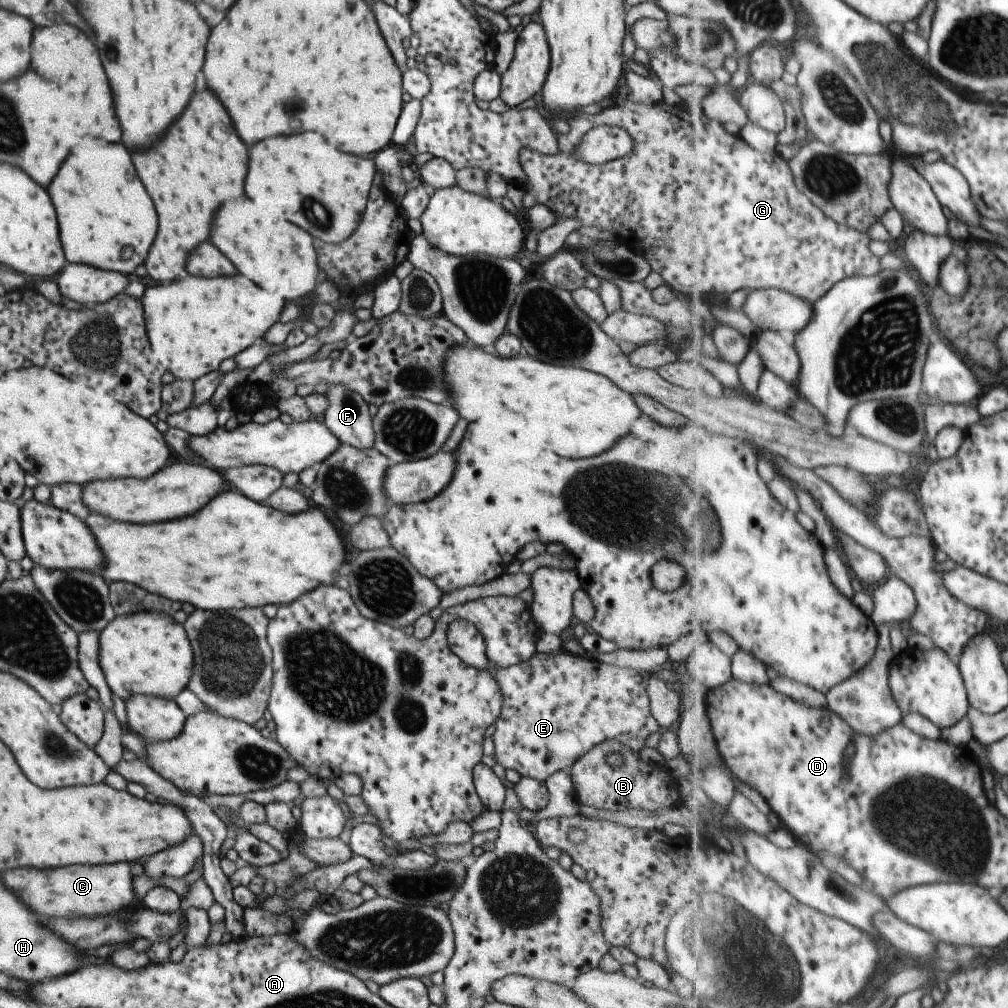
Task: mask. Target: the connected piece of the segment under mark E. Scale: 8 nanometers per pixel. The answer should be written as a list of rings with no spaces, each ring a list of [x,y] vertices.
[[[453,620],[447,626],[446,636],[451,654],[465,666],[475,670],[483,670],[487,666],[487,670],[495,674],[501,694],[501,711],[493,722],[493,756],[503,769],[514,770],[520,777],[545,782],[553,772],[568,771],[573,762],[581,760],[581,756],[603,740],[617,740],[636,753],[644,746],[645,738],[658,729],[657,721],[649,710],[645,675],[636,670],[606,666],[596,660],[570,654],[562,648],[549,654],[535,653],[527,662],[514,666],[495,668],[487,662],[483,638],[471,622]]]

